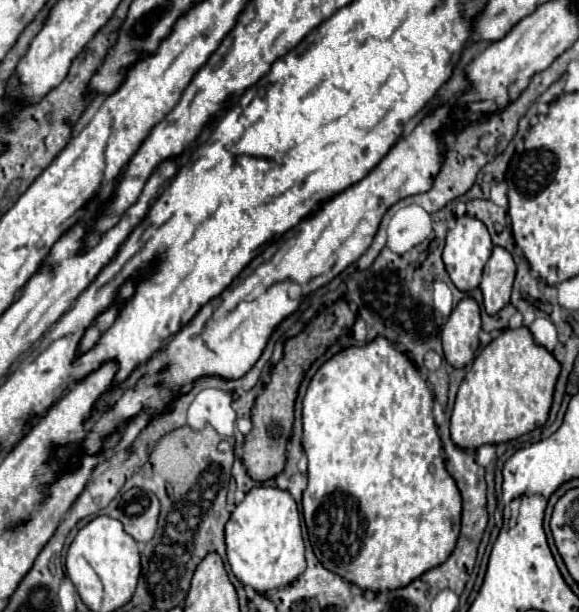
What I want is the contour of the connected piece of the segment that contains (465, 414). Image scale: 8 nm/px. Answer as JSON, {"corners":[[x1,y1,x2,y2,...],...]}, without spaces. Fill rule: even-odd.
{"corners":[[528,328,504,330,482,350,460,384,450,420,454,444,476,450,484,444,508,442,542,426,548,420,558,374,558,360,546,348,534,344]]}

